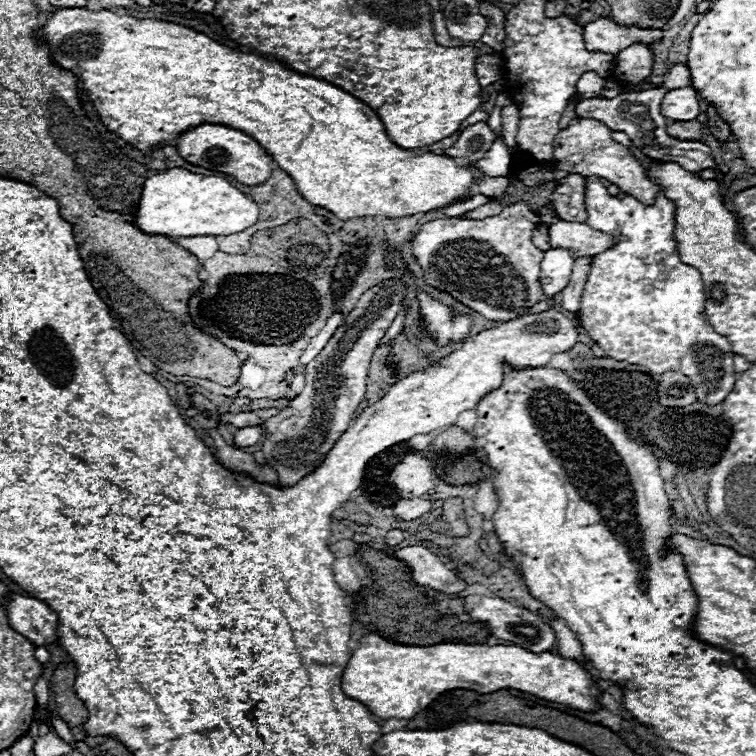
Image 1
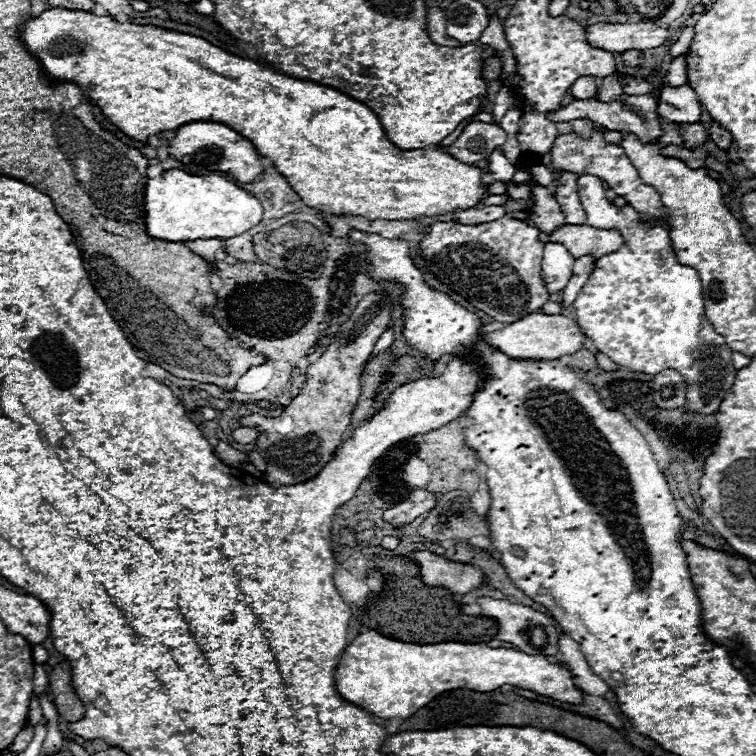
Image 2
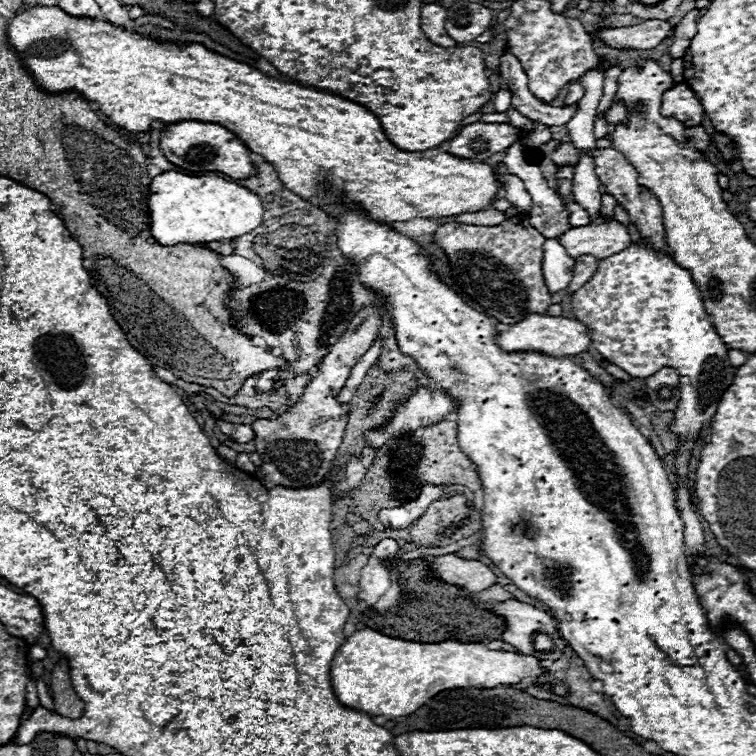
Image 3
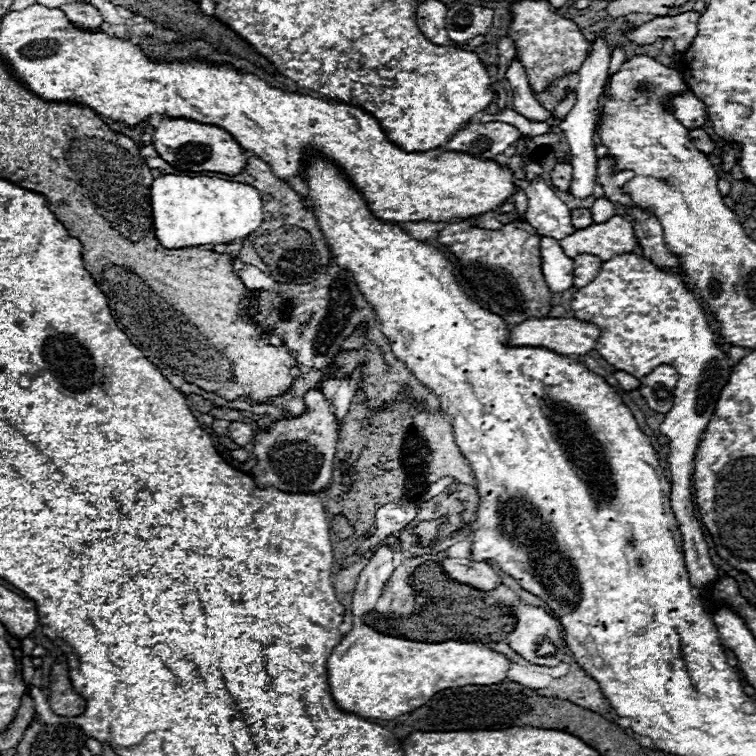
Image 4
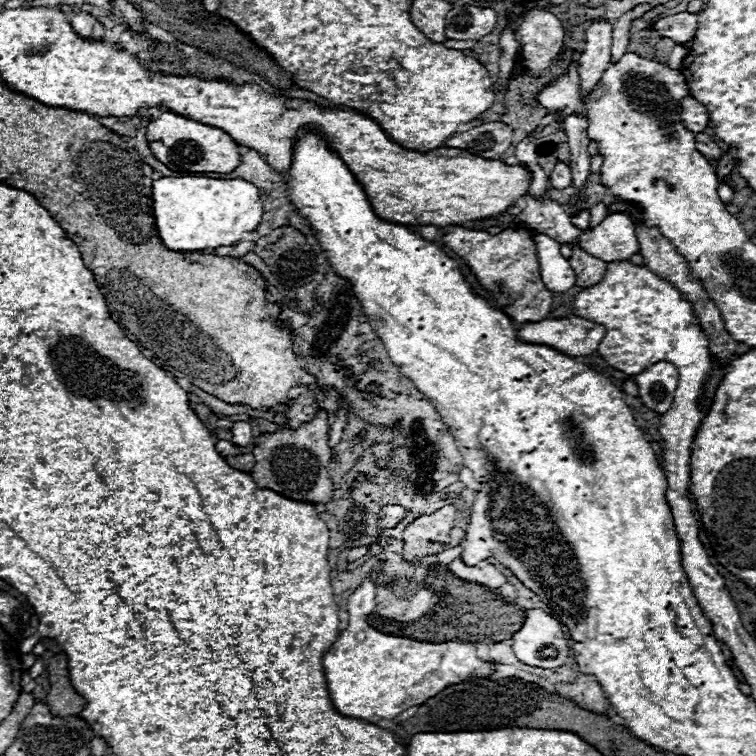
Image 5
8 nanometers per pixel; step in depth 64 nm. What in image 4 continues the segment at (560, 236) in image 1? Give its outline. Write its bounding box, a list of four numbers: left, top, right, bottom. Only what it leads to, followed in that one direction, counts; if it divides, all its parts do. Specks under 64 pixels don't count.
[560,216,636,260]

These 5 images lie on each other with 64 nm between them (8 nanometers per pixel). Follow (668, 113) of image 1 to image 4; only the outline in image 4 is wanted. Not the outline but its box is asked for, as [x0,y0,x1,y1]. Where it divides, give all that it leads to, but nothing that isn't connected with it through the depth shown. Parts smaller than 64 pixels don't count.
[668,92,706,130]

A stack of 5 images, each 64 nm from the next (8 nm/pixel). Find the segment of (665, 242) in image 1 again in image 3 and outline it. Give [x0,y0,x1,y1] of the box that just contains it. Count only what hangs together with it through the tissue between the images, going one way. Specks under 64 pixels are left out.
[572,156,736,476]

